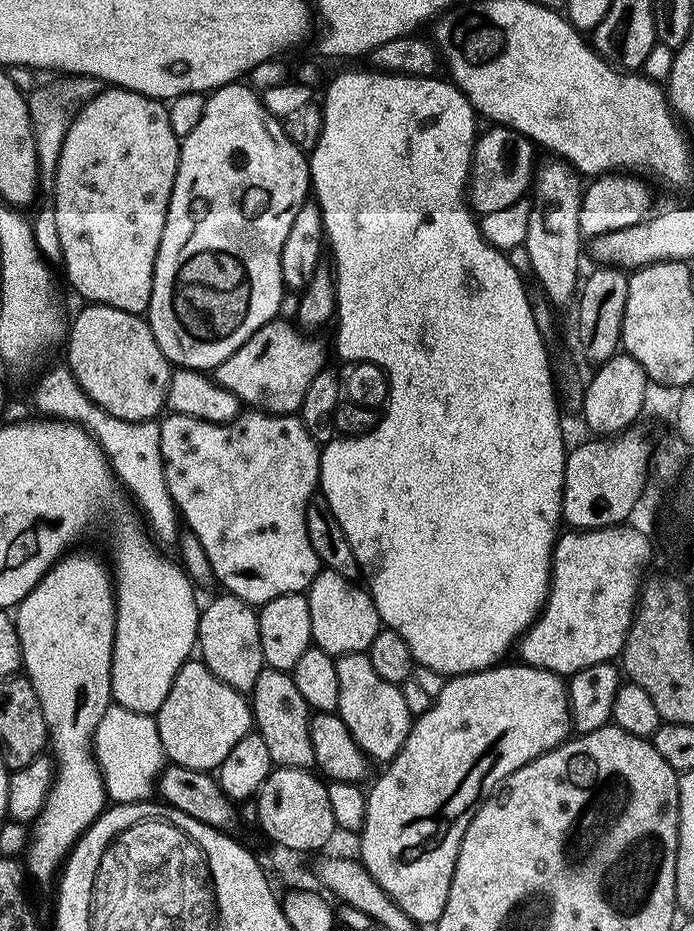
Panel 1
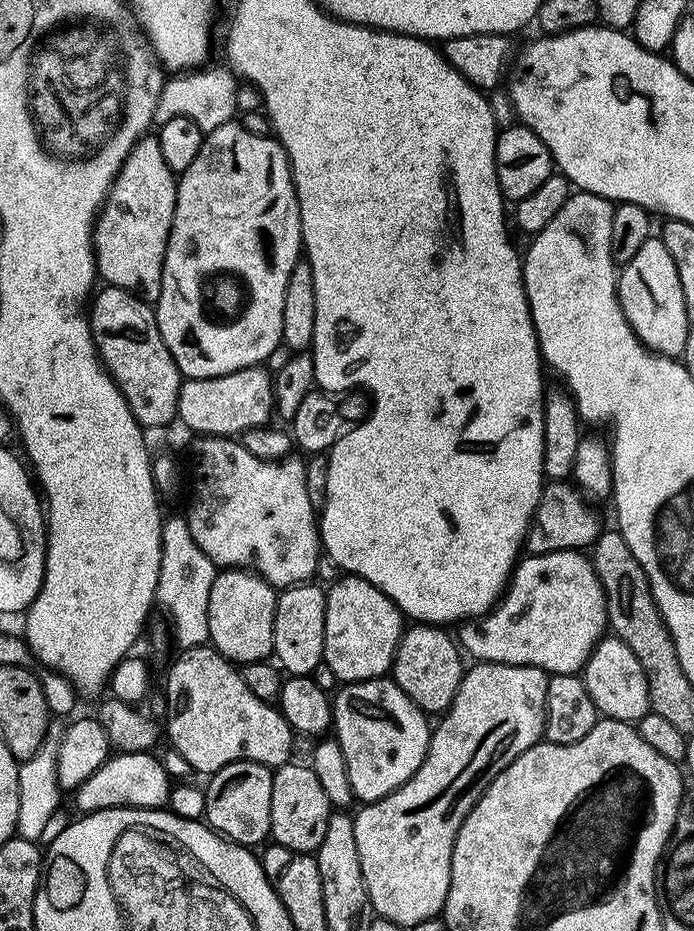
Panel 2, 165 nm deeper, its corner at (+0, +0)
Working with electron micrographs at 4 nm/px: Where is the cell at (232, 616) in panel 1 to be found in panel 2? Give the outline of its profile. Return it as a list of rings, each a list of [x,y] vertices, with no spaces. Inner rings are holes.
[[[226,568],[217,571],[214,586],[210,586],[210,634],[211,647],[237,666],[268,660],[273,655],[274,614],[276,613],[277,589],[267,584],[264,577],[247,568]]]

